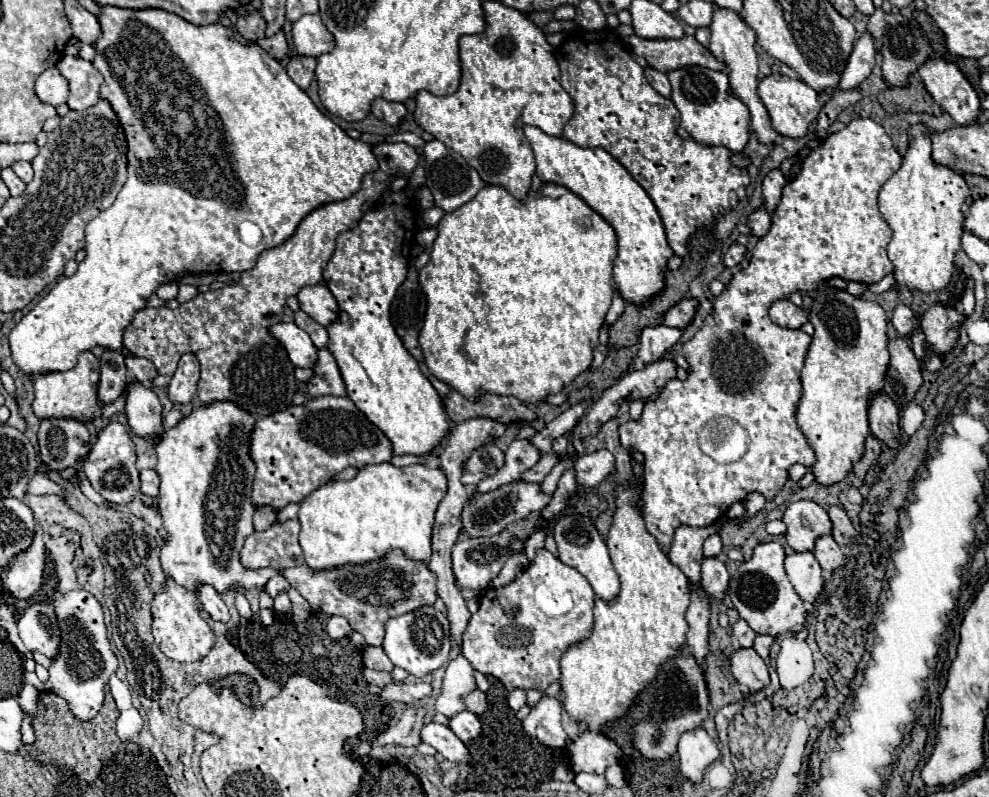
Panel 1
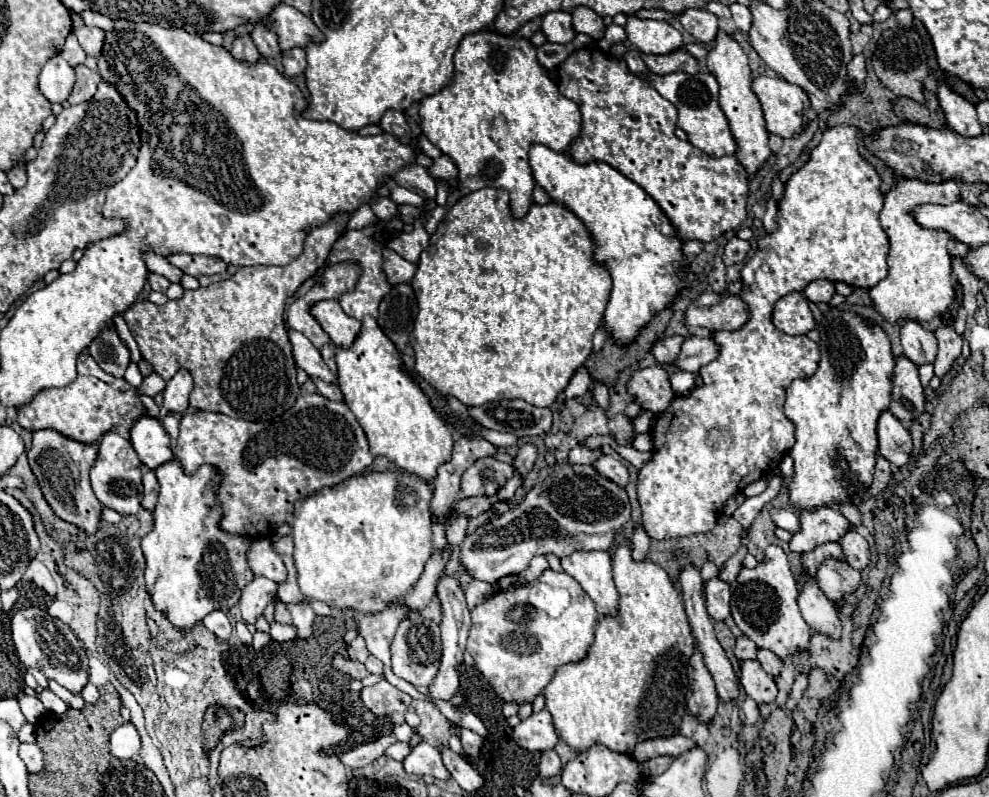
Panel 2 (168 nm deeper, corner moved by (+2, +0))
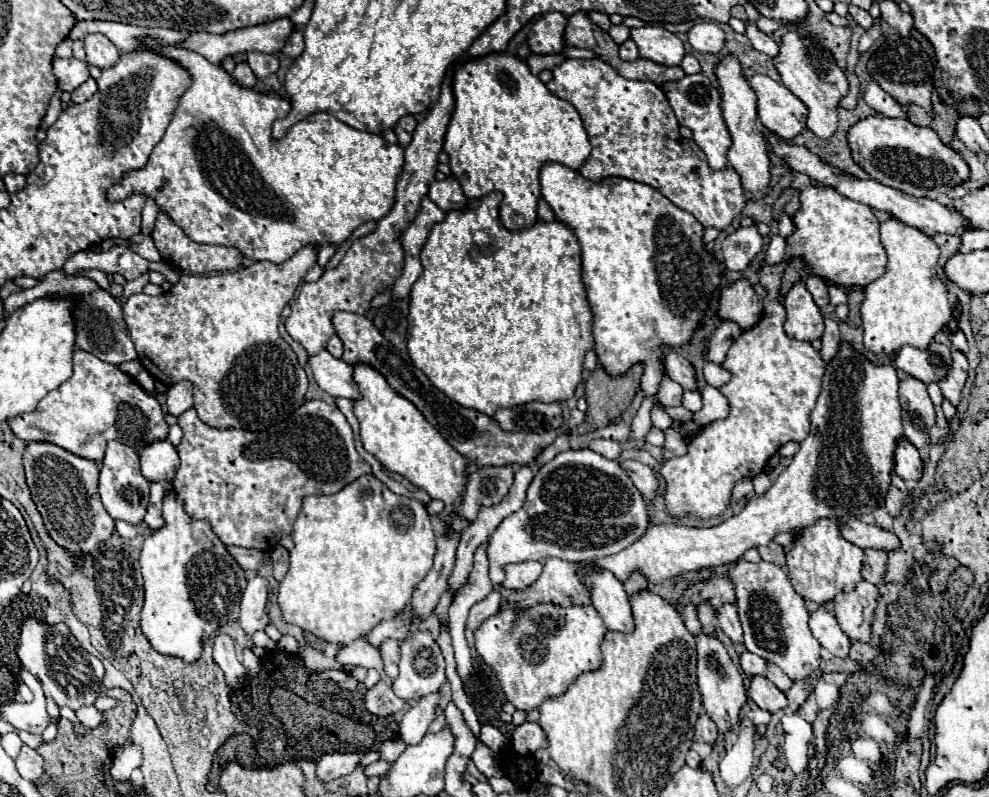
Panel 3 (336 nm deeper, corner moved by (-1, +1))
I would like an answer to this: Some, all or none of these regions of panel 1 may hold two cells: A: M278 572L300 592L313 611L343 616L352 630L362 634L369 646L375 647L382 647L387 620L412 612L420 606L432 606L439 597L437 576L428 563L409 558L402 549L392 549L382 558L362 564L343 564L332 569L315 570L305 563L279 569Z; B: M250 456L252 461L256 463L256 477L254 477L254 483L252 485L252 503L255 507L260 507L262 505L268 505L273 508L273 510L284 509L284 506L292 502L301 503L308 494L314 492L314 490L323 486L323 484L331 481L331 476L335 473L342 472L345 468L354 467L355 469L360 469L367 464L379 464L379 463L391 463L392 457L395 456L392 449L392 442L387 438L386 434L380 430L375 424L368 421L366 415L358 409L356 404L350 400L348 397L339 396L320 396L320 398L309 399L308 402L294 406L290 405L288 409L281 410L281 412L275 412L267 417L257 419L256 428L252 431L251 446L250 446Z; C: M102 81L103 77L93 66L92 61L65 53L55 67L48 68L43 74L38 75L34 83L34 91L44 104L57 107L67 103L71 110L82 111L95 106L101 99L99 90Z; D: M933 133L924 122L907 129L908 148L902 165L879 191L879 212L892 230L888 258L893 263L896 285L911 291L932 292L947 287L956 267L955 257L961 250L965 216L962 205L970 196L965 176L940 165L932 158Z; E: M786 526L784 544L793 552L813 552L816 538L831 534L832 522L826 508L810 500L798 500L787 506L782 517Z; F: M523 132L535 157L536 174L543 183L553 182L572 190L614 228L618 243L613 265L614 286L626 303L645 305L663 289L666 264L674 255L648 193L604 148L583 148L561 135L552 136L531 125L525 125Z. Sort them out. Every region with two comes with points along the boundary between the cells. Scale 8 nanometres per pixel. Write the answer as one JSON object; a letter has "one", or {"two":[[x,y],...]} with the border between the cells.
{"A":"one","B":"one","C":{"two":[[55,66],[67,82],[67,102]]},"D":"one","E":"one","F":"one"}

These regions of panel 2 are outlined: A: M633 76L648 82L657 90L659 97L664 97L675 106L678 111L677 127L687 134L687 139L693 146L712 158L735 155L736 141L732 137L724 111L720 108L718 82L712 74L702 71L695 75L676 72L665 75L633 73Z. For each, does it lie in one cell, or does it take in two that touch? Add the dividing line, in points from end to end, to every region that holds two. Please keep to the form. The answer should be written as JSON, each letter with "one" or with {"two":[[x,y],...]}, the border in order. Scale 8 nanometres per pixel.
{"A":"one"}

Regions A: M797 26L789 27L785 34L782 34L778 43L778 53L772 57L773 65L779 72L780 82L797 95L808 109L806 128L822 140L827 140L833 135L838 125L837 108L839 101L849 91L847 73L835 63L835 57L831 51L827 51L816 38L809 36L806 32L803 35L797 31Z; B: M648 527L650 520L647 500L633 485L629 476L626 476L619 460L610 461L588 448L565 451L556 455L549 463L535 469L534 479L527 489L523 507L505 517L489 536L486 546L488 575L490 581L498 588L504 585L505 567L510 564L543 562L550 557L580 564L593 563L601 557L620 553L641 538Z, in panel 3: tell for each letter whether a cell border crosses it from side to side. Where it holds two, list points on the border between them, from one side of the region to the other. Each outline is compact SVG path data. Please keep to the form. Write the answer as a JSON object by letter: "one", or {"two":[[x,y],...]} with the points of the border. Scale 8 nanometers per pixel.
{"A":"one","B":"one"}

